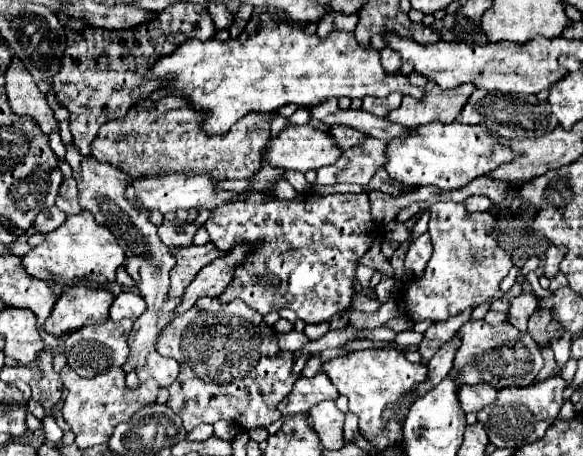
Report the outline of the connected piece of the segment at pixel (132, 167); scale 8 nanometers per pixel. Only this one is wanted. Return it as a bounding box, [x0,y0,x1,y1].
[92,97,272,181]

